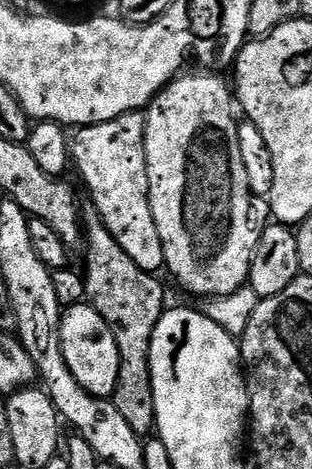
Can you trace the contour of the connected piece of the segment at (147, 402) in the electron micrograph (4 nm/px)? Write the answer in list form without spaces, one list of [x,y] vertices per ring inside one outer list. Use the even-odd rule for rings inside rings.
[[[82,206],[81,221],[83,247],[86,250],[83,266],[85,298],[89,306],[101,314],[103,321],[107,321],[111,333],[115,333],[115,345],[119,345],[119,381],[113,390],[111,402],[137,435],[149,437],[157,426],[149,350],[155,325],[159,325],[161,316],[167,310],[165,287],[157,280],[156,274],[139,269],[139,265],[135,265],[135,261],[131,261],[131,257],[119,249],[119,241],[111,237],[96,207]]]

